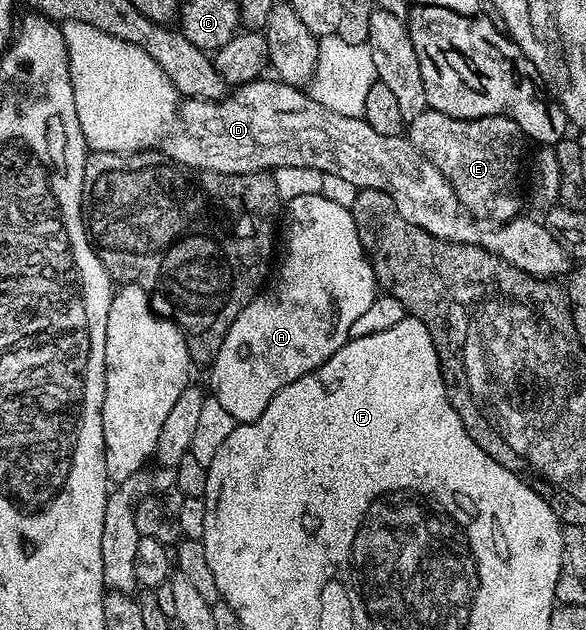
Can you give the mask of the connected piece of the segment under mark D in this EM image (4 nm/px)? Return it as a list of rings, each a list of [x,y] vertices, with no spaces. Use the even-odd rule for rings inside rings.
[[[261,76],[255,82],[248,82],[245,86],[235,87],[227,96],[213,100],[211,98],[184,98],[178,106],[178,125],[163,139],[162,150],[172,161],[189,166],[192,170],[209,170],[210,172],[218,172],[219,174],[258,174],[261,172],[275,172],[278,168],[314,168],[321,170],[325,176],[332,174],[336,178],[341,178],[344,182],[356,186],[360,190],[381,190],[386,192],[386,196],[390,196],[390,200],[394,200],[394,204],[398,208],[398,212],[402,216],[402,220],[406,220],[410,224],[414,224],[418,228],[422,228],[427,234],[432,234],[436,238],[441,238],[447,242],[465,242],[471,246],[480,246],[484,250],[488,250],[494,256],[498,256],[502,260],[506,260],[510,264],[514,264],[519,270],[524,270],[528,274],[532,274],[535,278],[546,278],[549,280],[559,279],[561,276],[567,275],[570,270],[570,259],[566,252],[562,252],[562,248],[558,245],[558,240],[554,240],[554,236],[550,236],[550,232],[544,226],[543,221],[532,218],[524,218],[525,216],[517,216],[508,219],[503,224],[493,225],[493,230],[488,226],[483,226],[480,222],[475,222],[472,218],[464,215],[462,207],[462,199],[454,192],[452,186],[439,168],[430,160],[426,160],[424,154],[419,154],[413,142],[409,142],[404,136],[382,136],[382,132],[374,132],[374,128],[370,128],[370,124],[366,124],[363,118],[351,118],[350,116],[338,116],[338,112],[330,112],[330,108],[326,108],[322,104],[318,104],[309,96],[301,87],[291,86],[279,80],[273,80],[271,77]]]

